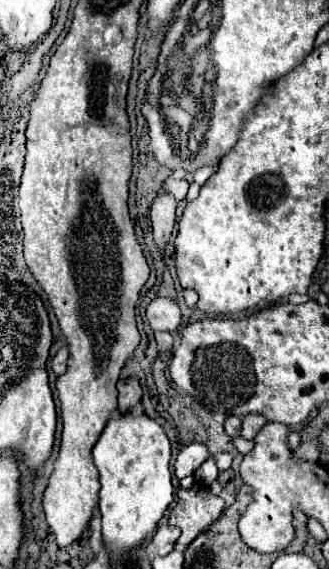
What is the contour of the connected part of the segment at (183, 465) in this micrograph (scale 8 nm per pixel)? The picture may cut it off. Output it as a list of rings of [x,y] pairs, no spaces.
[[[189,443],[179,451],[179,457],[175,461],[175,475],[177,479],[183,479],[187,475],[193,475],[191,469],[197,469],[207,455],[207,447],[203,443]]]

